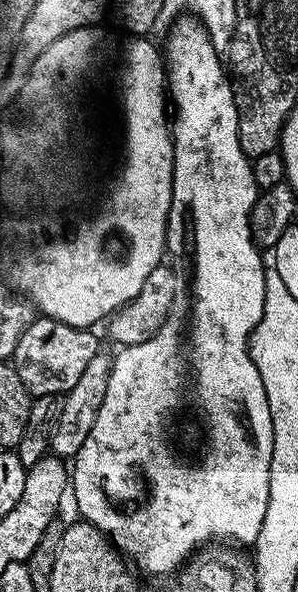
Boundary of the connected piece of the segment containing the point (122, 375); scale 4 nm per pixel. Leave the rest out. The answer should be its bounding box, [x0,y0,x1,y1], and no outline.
[72,18,272,576]

